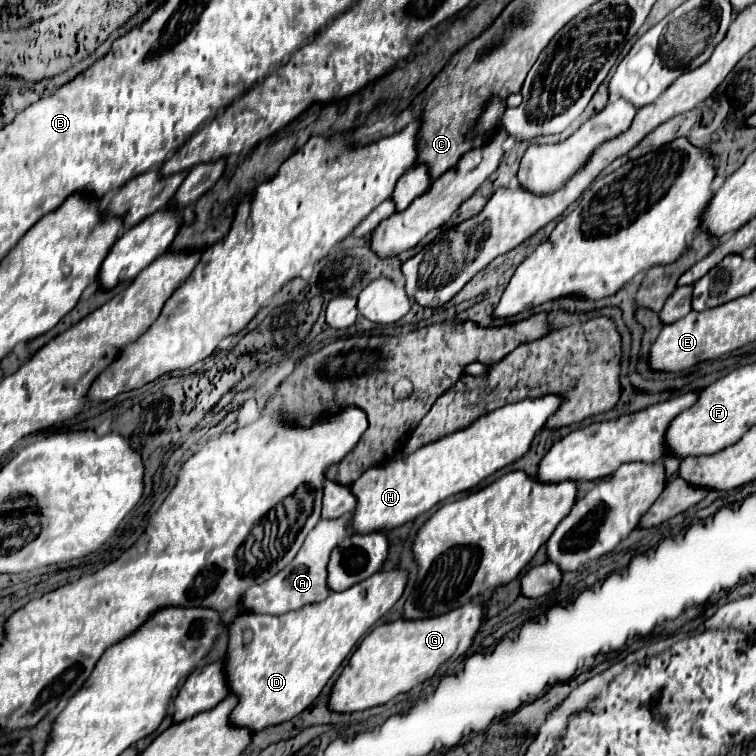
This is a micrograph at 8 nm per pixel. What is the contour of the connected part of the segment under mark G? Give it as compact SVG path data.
M468 602L440 618L394 620L374 628L352 654L332 686L328 708L338 714L362 712L390 702L400 692L408 692L432 678L446 662L458 660L476 636L484 616L484 606Z

